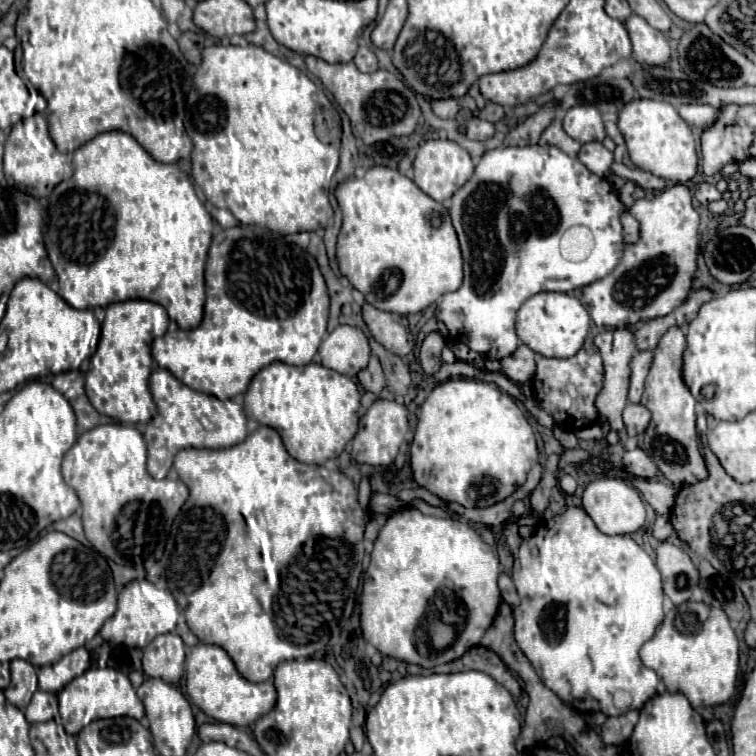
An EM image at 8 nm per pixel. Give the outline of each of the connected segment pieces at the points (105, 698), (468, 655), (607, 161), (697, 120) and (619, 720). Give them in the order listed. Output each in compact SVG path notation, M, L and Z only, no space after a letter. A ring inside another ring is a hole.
M91 667L79 678L71 680L58 694L58 705L63 726L67 734L77 734L89 722L99 718L115 718L115 716L129 716L141 720L145 716L145 708L135 694L129 678L114 668Z
M475 646L471 648L469 652L465 652L465 656L453 660L451 664L447 666L437 666L437 668L421 668L421 666L413 666L411 670L419 672L419 674L427 674L427 672L463 672L463 670L479 670L479 672L485 672L489 676L493 676L503 688L507 688L515 700L519 700L521 696L521 686L519 682L515 680L515 676L507 670L507 666L503 664L503 660L489 648L483 648L483 646ZM507 672L509 672L509 680L507 680Z
M587 142L581 146L579 160L597 176L607 176L613 164L613 152L609 152L601 142Z
M685 104L679 108L679 116L691 124L691 126L697 126L697 128L705 128L709 124L715 122L717 118L717 108L713 106L707 106L707 104Z
M629 710L627 714L623 716L611 716L607 718L607 722L603 724L601 728L601 738L603 738L603 744L621 744L623 740L627 740L637 724L637 718L639 718L639 712L637 710Z

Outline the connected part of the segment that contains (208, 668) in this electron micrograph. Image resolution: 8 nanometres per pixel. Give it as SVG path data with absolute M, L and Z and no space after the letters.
M197 644L189 648L185 670L187 670L187 694L191 702L217 722L225 722L239 728L251 726L259 716L267 714L277 700L275 686L271 680L253 684L243 676L239 676L233 660L221 646Z

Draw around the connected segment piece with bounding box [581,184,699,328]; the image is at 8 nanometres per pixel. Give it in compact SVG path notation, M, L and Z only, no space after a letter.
M675 184L659 192L653 200L635 200L629 210L641 222L639 240L625 246L617 268L583 288L583 304L599 328L629 328L645 320L667 316L685 302L699 256L699 214L693 208L691 192Z

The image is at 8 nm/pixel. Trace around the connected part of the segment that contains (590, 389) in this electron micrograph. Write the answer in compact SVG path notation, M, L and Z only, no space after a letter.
M595 344L583 346L571 358L545 358L537 354L537 374L533 376L533 392L543 410L547 410L559 428L563 430L581 430L597 422L595 396L601 390L603 382L603 364L601 354Z

